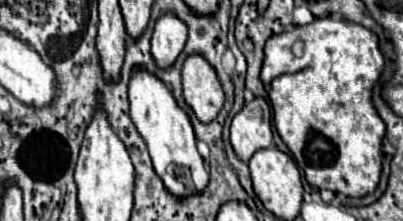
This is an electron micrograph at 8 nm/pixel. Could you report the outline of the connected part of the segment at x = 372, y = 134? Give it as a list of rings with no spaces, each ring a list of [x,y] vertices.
[[[326,17],[270,37],[264,47],[292,47],[296,39],[304,41],[304,53],[302,57],[292,53],[292,73],[280,73],[284,67],[278,67],[278,57],[262,63],[260,79],[272,103],[276,131],[310,185],[348,197],[364,197],[380,181],[380,149],[386,133],[370,99],[372,85],[384,67],[378,37],[358,23]]]

